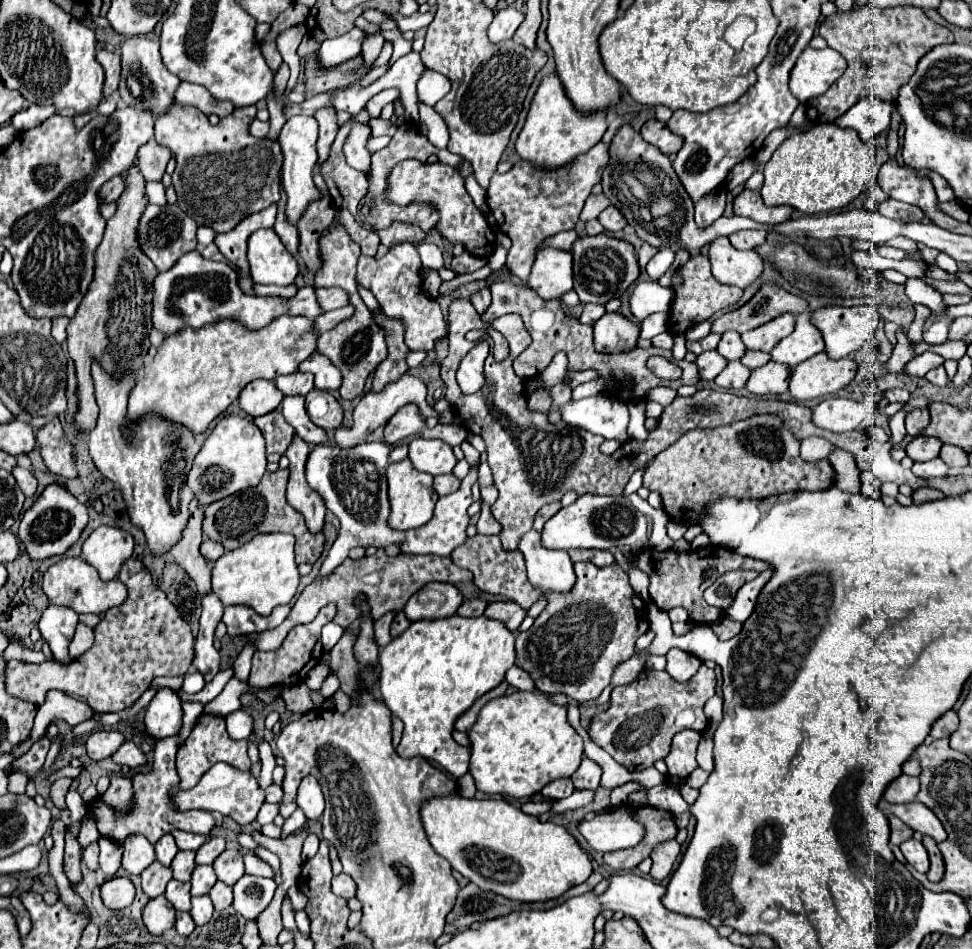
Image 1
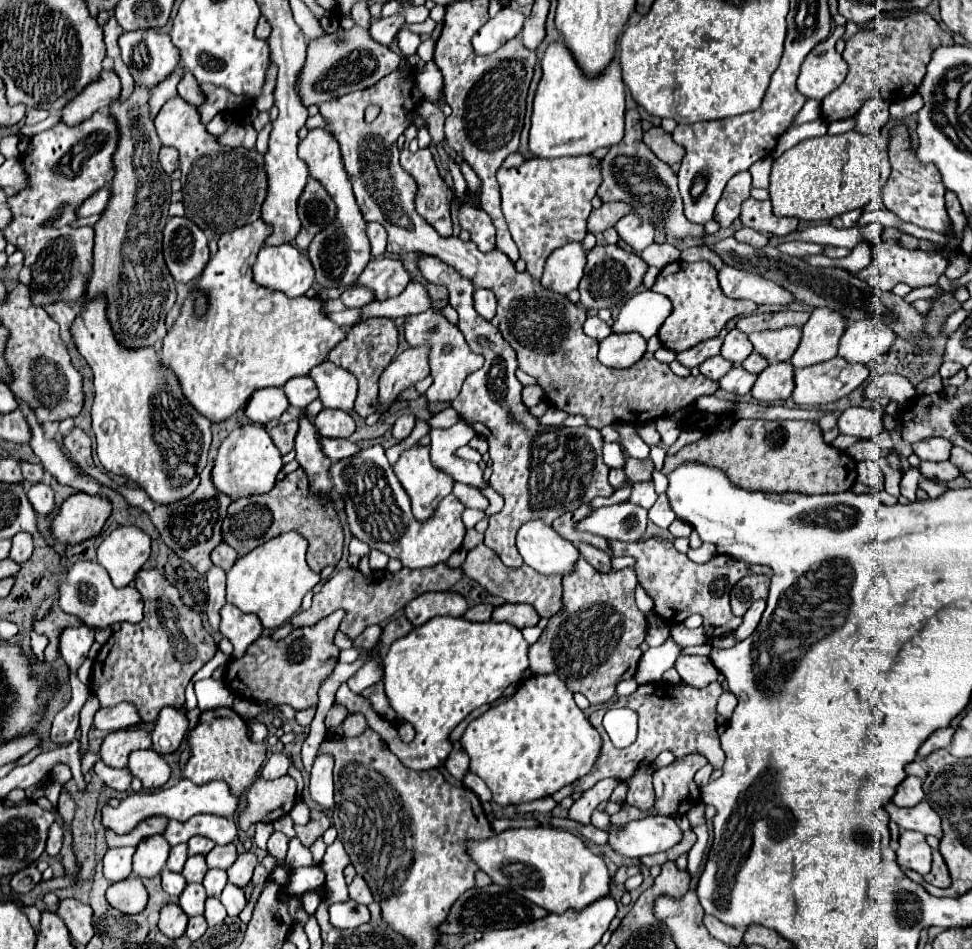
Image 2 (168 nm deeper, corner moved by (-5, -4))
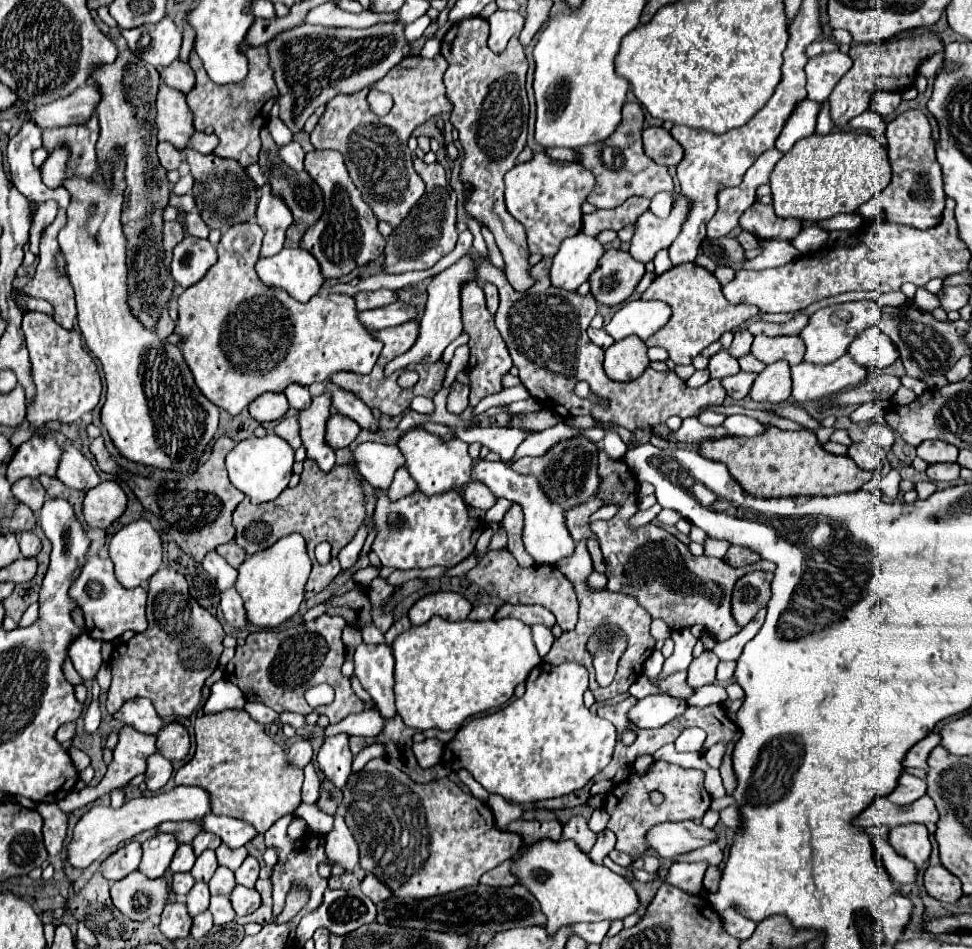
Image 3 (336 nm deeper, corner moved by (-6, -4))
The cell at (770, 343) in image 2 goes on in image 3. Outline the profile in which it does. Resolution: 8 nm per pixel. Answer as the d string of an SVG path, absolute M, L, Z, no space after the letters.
M757 335L751 345L751 355L755 355L763 363L775 363L785 359L789 365L797 365L803 359L805 343L799 335L783 335L783 337L767 337Z

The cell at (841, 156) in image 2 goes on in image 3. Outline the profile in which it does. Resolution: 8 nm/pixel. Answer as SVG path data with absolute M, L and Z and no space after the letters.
M833 131L829 135L811 135L799 139L791 151L771 171L773 207L779 217L795 217L801 221L821 221L839 213L855 213L865 201L875 197L891 181L891 167L885 149L871 133L863 131Z

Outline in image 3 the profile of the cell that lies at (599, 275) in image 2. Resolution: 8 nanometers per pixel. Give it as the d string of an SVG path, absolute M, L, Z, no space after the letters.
M607 249L591 273L591 295L599 305L617 305L629 299L645 273L645 265L629 253Z

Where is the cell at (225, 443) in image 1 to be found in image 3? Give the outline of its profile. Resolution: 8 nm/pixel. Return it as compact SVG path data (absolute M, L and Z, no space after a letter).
M265 435L265 437L249 437L239 441L231 453L225 457L225 467L229 473L229 481L245 493L251 503L265 503L273 501L289 483L293 473L293 455L295 451L277 435Z

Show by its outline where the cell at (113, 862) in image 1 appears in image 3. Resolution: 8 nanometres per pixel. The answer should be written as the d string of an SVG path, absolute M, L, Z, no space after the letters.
M129 841L125 847L117 849L101 863L101 873L105 879L117 881L135 871L139 867L139 861L141 861L141 845L137 841Z

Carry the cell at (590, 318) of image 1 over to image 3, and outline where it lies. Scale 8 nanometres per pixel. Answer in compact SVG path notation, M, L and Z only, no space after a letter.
M589 327L587 329L587 335L589 335L589 339L595 343L595 345L599 345L599 347L603 347L603 349L607 349L609 345L613 345L613 337L601 327L601 329L593 329L593 327Z

